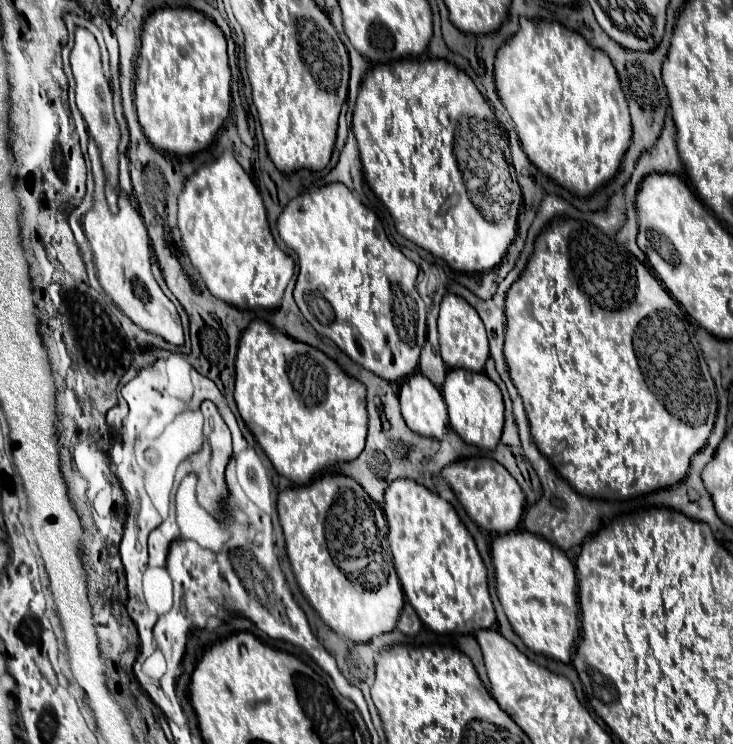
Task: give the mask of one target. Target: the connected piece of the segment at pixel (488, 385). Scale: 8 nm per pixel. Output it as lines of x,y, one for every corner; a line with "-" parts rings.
455,368
455,370
449,370
449,376
445,378
441,394
447,404
451,428
467,444
473,444
473,446
479,446
485,450
493,450
499,444
503,424
505,424
505,416
503,416
505,406
503,406
501,390
497,388
497,384
491,378
487,378
485,374
469,372
465,368

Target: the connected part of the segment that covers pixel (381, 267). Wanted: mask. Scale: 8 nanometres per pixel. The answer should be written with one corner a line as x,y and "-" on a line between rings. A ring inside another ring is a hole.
335,182
293,198
277,228
299,260
293,296
305,320
365,370
389,382
411,376
427,338
427,310
415,288
417,266
387,240
375,212

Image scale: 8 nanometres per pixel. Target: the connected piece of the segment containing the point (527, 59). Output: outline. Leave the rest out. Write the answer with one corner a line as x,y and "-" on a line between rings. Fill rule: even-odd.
521,18
519,32
497,52
495,84
503,106
515,122
525,154
551,180
585,198
617,174
631,140
631,118
617,72
605,52
591,48
583,36
559,22

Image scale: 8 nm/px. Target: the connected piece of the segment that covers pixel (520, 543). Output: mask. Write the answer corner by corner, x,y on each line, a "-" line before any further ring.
509,532
497,536
491,544
497,594
501,606
523,644
559,662
569,662
579,638
577,574
565,552
531,532

